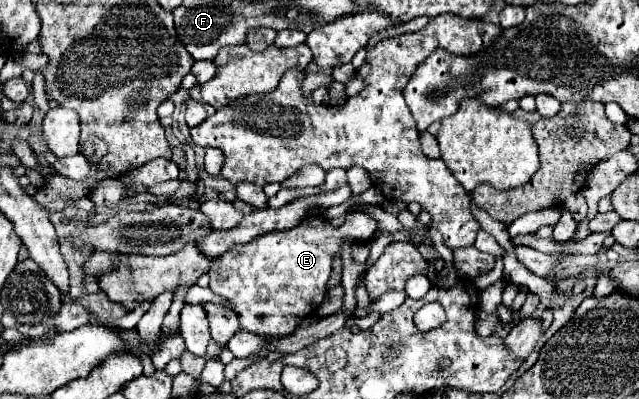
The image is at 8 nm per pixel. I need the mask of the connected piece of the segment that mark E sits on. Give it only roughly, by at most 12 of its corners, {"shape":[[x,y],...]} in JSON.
{"shape":[[319,214],[215,258],[243,330],[289,336],[323,302],[347,240],[377,220]]}

